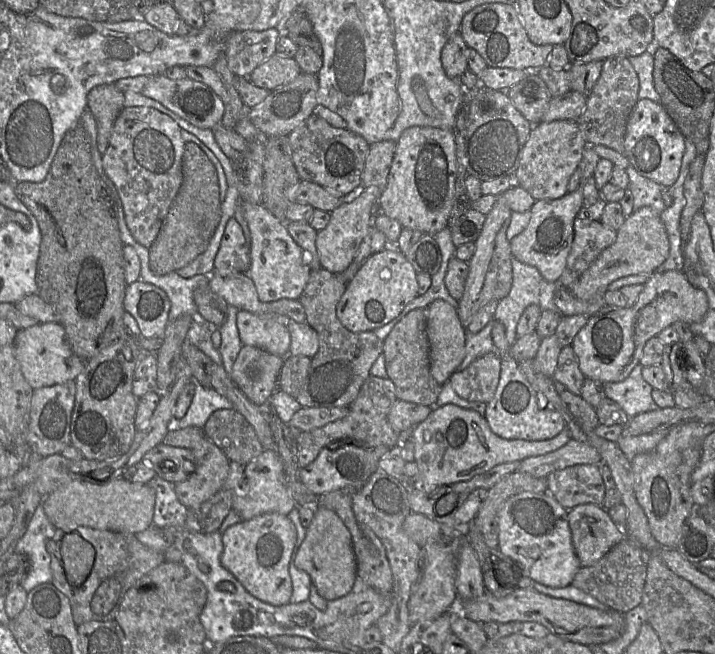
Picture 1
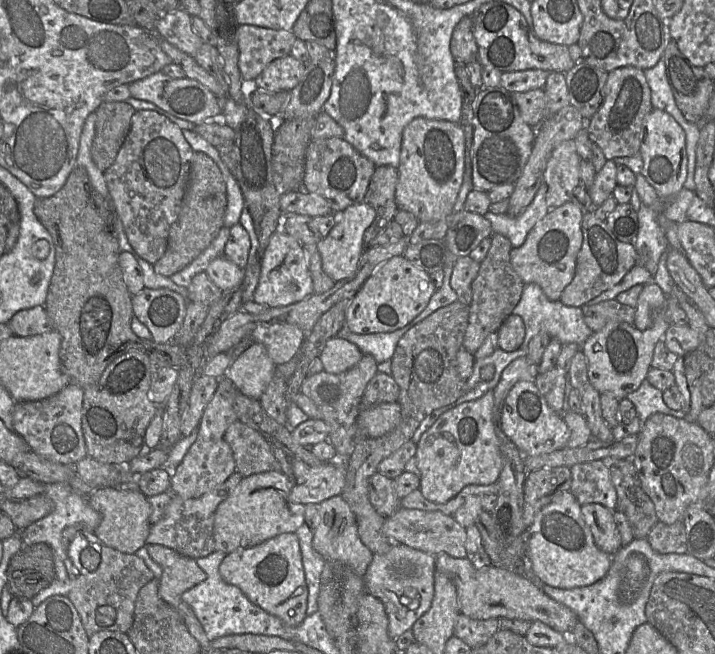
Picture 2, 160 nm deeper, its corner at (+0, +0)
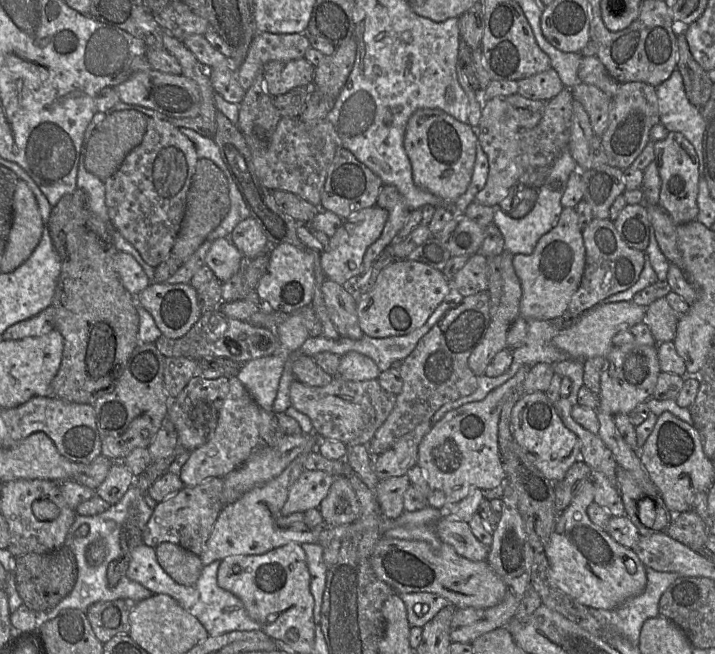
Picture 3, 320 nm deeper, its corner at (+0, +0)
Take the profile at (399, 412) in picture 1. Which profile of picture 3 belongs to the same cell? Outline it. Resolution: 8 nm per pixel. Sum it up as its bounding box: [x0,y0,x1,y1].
[290,377,396,446]

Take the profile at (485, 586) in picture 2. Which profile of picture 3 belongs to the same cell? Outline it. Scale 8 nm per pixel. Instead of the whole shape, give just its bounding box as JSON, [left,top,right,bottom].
[371,537,506,609]

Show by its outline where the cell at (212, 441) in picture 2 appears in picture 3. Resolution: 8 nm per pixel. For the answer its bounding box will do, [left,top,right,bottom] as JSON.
[179,377,262,486]

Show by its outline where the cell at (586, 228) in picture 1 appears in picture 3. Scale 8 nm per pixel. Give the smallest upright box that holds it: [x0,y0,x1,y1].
[567,218,645,314]

